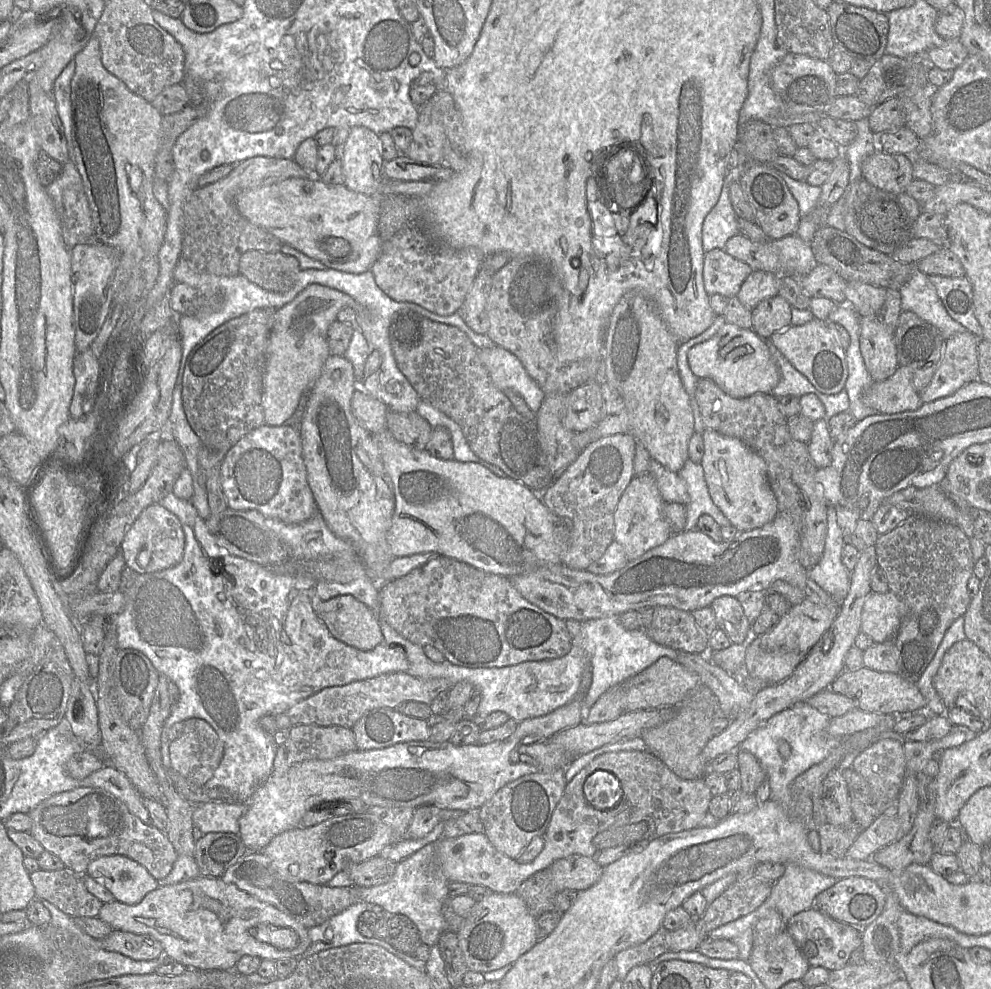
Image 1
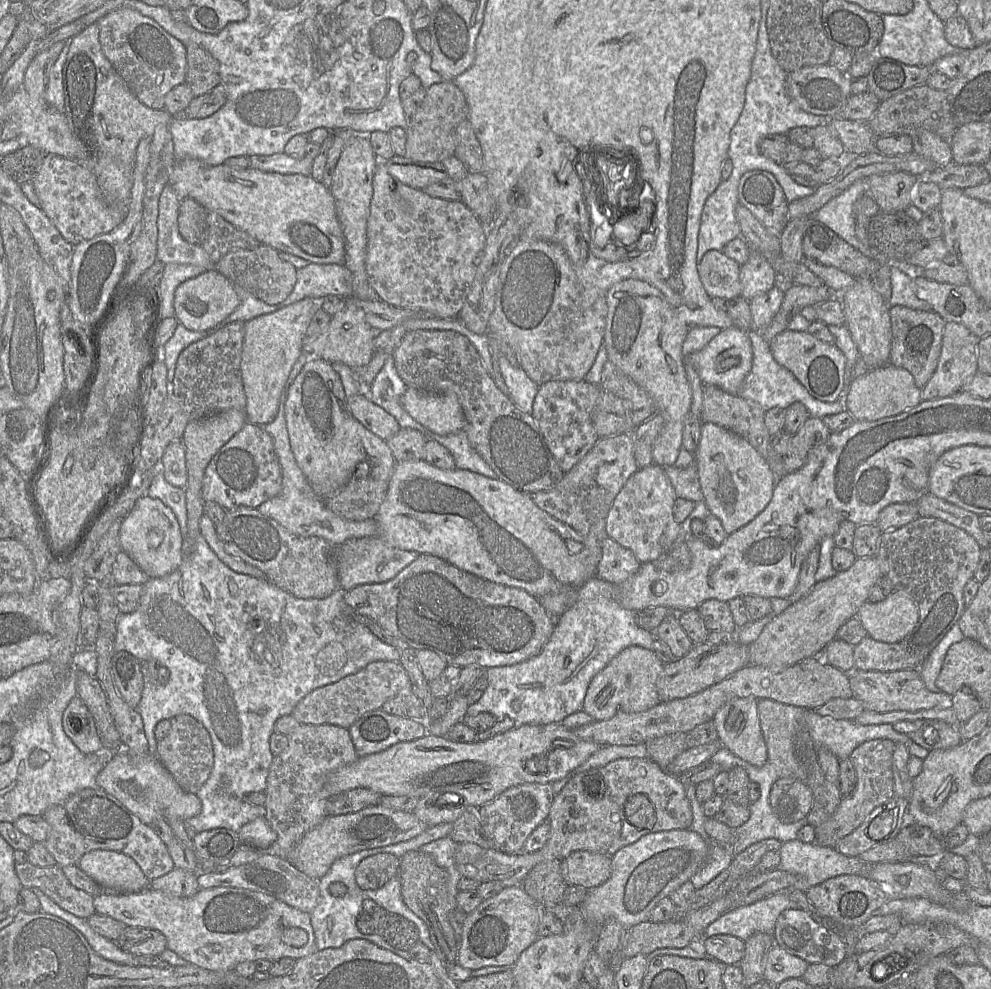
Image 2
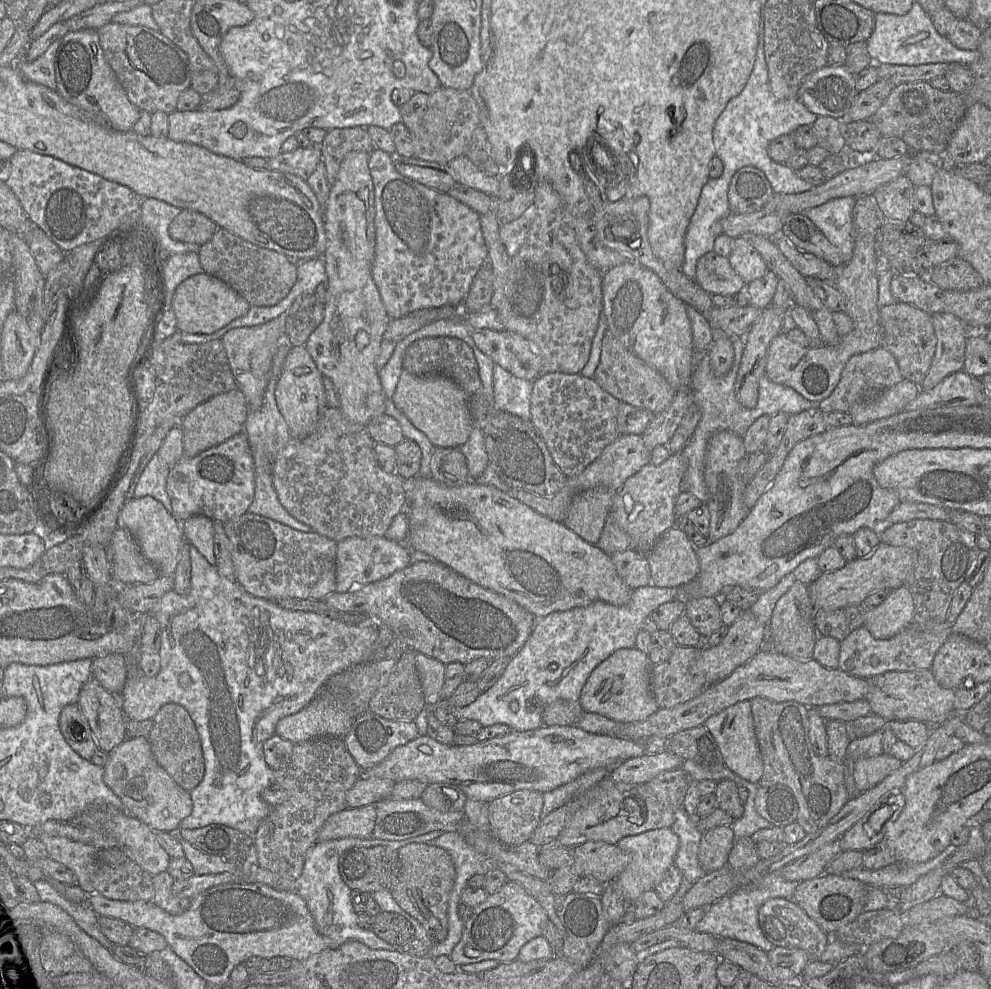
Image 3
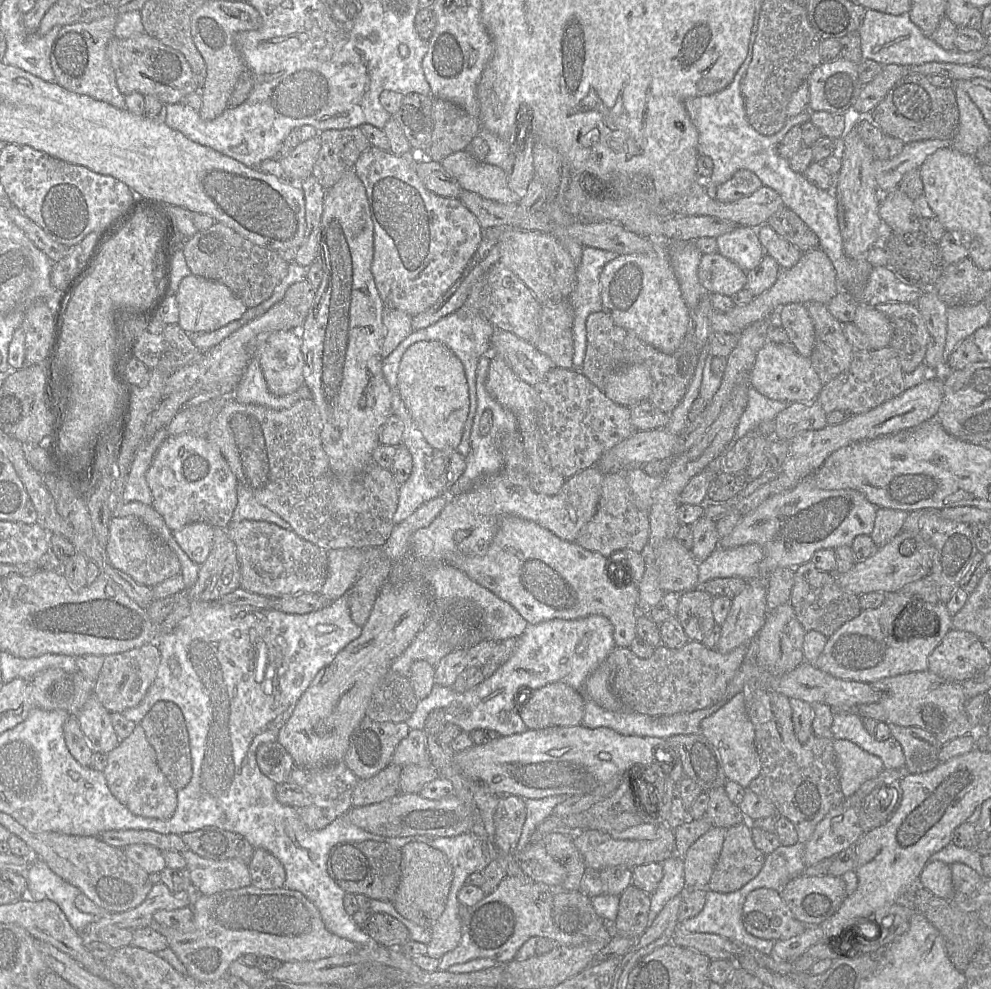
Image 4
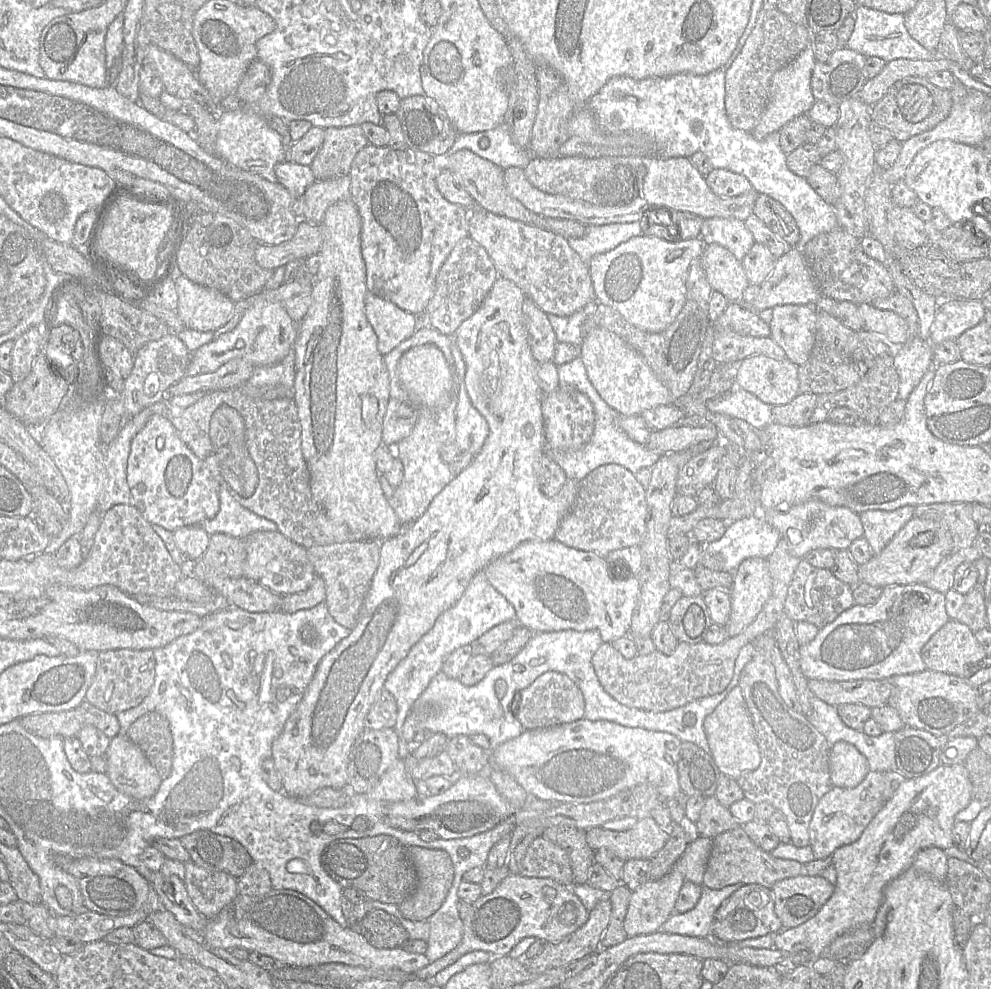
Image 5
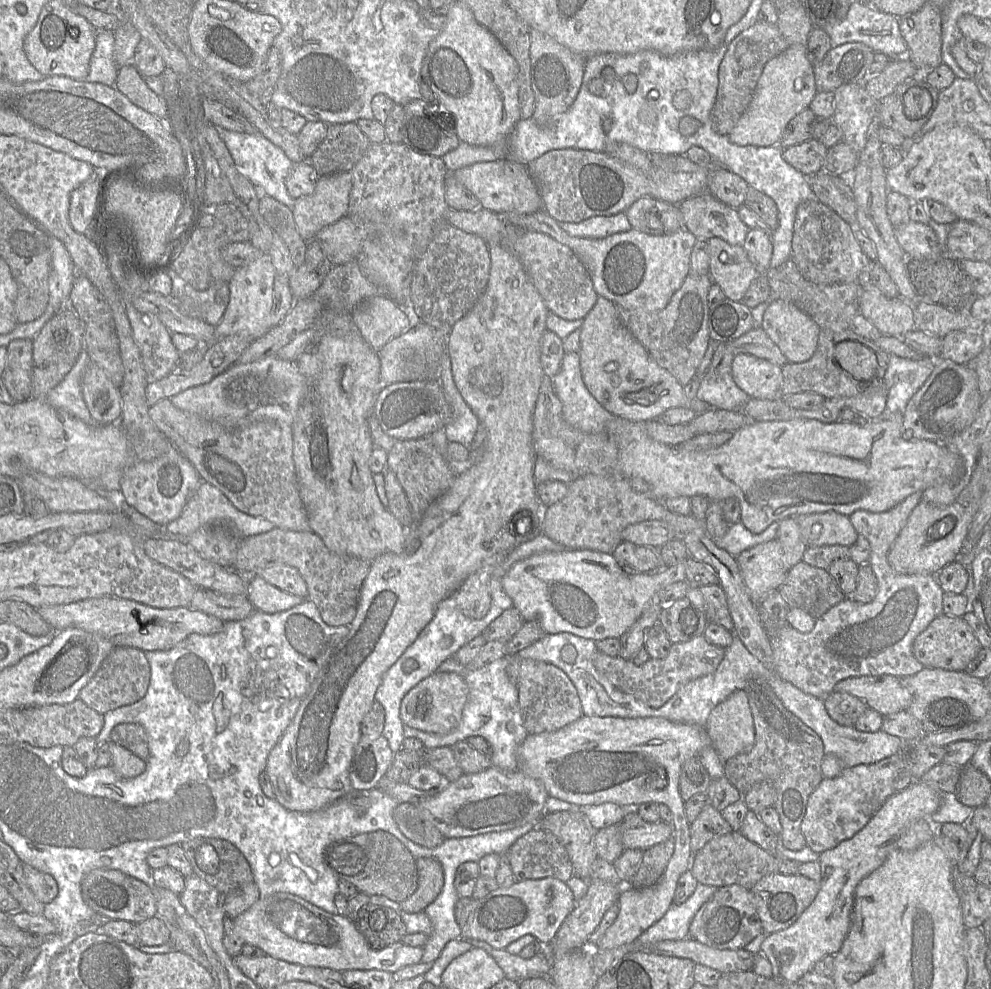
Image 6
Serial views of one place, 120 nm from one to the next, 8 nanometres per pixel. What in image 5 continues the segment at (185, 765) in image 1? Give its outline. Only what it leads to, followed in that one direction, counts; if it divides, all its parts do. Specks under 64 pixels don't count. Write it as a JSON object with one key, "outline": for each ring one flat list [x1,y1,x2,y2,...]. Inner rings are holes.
{"outline":[[149,712,128,728,126,735,145,754,162,780,169,777,173,760,173,736,167,718,159,712]]}

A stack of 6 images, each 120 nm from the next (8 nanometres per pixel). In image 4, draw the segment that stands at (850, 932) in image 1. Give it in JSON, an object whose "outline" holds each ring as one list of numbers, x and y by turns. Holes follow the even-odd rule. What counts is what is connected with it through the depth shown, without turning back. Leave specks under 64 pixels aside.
{"outline":[[759,888,747,895,742,922,749,934,772,941,800,935,807,927,795,918,779,893,768,888]]}

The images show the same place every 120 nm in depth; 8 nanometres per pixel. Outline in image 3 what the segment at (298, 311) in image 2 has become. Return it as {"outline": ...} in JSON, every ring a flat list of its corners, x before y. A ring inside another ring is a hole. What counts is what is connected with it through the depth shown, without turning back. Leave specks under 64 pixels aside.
{"outline":[[283,314,261,325,232,329,221,338,238,389,244,394,249,410,259,410,263,405,274,355,285,342,285,329,286,318]]}

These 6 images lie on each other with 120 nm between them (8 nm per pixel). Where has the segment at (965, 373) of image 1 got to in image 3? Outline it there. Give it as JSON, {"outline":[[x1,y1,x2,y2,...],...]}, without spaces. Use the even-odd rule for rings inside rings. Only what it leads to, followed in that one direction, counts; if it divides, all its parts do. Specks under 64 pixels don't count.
{"outline":[[934,313,931,320,936,348,929,370,920,384,921,391,931,390,945,377,962,371,965,361,966,325,950,313]]}

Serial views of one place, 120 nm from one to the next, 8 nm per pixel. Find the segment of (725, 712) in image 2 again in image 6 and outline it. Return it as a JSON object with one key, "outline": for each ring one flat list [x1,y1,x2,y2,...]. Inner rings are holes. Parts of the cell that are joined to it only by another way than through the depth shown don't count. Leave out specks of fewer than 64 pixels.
{"outline":[[744,690,734,691,711,711,706,730,723,762,752,749,755,729]]}

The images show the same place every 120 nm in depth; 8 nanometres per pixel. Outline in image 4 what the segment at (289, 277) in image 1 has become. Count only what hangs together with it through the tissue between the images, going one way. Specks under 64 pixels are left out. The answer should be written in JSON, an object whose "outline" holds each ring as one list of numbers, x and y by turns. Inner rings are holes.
{"outline":[[220,222,185,240,182,251,191,274,223,283,247,308,256,307,272,296,290,264,278,252,253,244]]}

